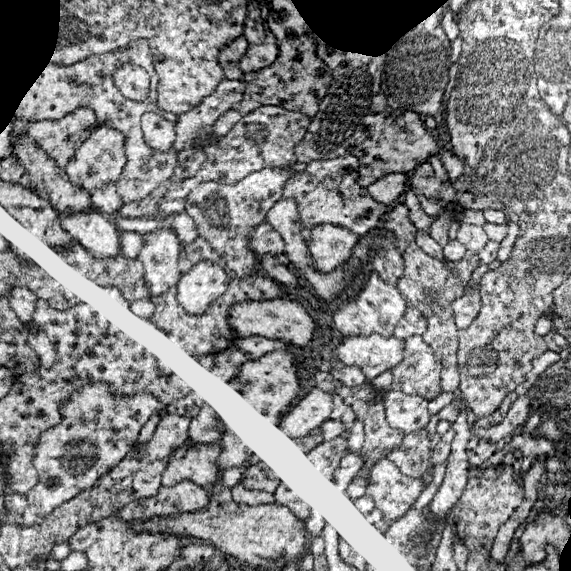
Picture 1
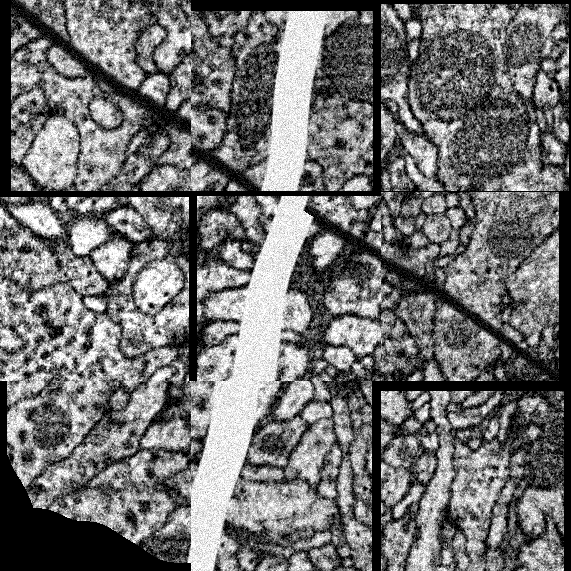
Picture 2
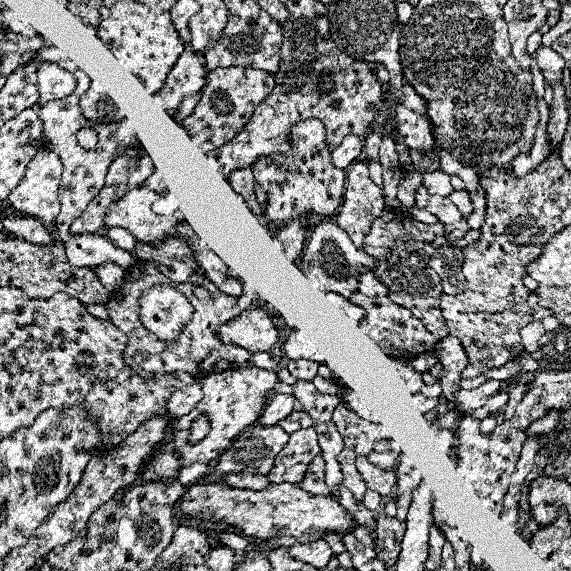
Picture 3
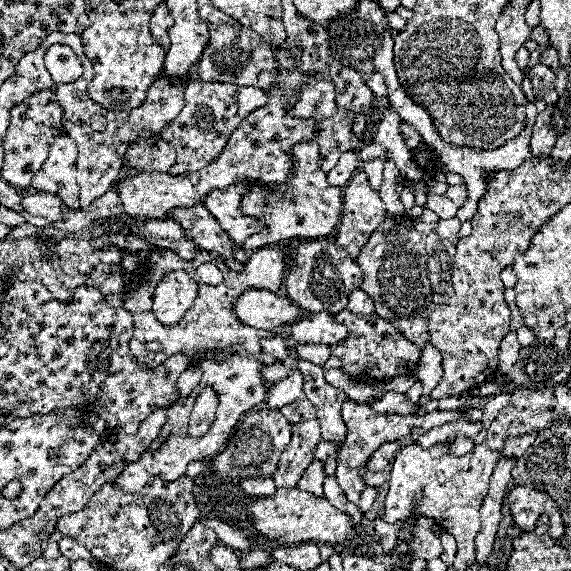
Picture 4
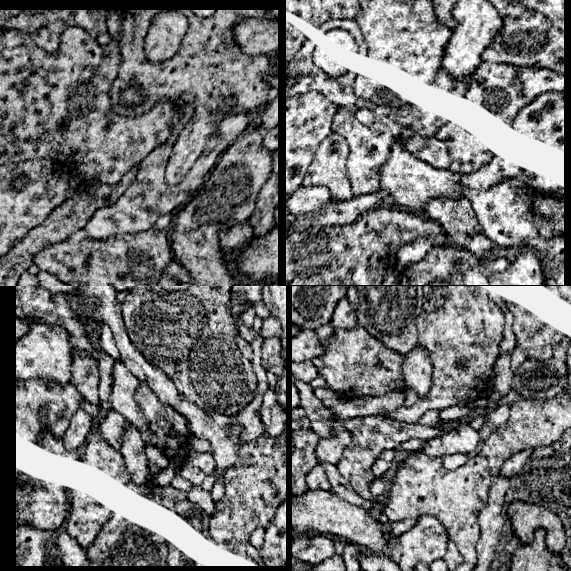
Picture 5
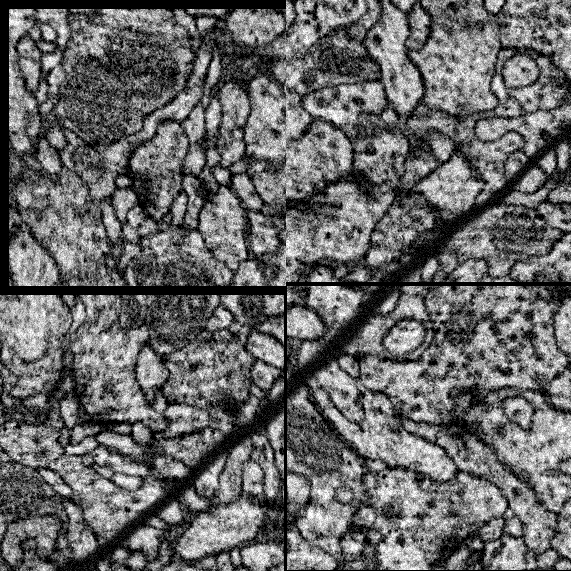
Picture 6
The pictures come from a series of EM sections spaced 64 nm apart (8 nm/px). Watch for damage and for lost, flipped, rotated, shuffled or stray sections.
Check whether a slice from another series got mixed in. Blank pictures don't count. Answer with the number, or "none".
none

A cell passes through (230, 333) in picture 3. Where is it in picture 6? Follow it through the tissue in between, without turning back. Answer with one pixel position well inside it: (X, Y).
(296, 322)

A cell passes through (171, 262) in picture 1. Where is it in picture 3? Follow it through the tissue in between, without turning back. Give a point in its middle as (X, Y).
(111, 275)

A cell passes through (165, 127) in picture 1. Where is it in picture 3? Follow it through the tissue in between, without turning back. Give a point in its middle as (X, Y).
(87, 138)

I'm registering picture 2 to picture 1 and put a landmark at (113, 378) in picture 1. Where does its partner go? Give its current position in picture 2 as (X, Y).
(77, 361)

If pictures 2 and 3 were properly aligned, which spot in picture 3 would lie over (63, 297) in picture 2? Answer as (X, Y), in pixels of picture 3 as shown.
(61, 303)

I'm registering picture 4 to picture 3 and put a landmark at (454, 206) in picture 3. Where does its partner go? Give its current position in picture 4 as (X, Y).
(451, 202)

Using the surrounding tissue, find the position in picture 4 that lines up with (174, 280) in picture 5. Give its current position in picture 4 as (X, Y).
(202, 534)

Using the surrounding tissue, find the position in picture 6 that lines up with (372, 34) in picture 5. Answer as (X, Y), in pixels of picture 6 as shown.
(484, 64)

